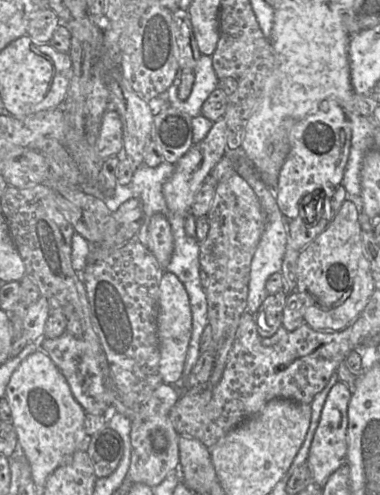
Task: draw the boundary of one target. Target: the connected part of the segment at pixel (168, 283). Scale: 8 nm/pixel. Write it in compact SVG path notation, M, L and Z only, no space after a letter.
M164 271L159 285L157 311L157 330L159 338L159 371L165 384L175 384L182 376L187 350L192 335L192 316L189 297L178 277Z

